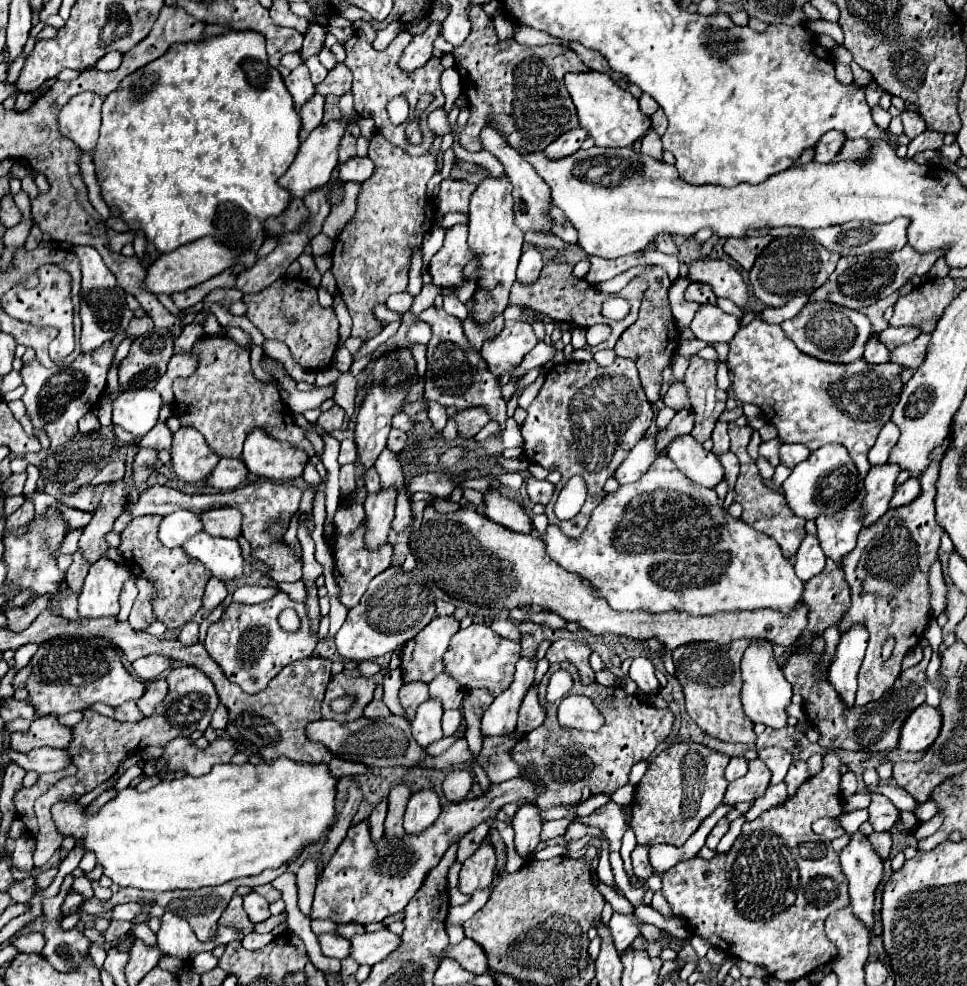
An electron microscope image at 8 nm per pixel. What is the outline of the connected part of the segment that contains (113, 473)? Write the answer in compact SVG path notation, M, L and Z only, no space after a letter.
M116 460L116 462L110 462L104 466L102 472L98 472L94 478L92 478L92 484L102 484L102 482L118 482L124 478L124 462Z

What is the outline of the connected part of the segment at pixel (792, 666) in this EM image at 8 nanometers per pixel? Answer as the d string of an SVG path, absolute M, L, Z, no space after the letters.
M924 646L924 660L904 672L900 672L896 684L892 686L892 692L888 696L880 698L876 704L868 704L868 708L852 708L852 712L844 712L844 704L840 704L840 696L836 696L836 690L830 686L828 680L812 682L812 672L818 662L818 656L812 656L810 650L798 650L786 666L782 668L786 680L792 684L794 694L800 694L804 698L804 710L808 720L818 726L820 740L818 744L822 748L844 748L844 750L860 750L860 752L880 752L880 750L892 750L896 748L900 724L904 724L908 712L918 708L924 700L924 680L926 680L926 666L932 656L932 646Z

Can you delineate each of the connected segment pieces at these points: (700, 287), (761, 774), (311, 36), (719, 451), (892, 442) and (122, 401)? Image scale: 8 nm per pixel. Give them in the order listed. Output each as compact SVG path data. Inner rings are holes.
M690 282L686 288L686 300L700 302L700 304L716 304L716 296L708 284L702 282Z
M752 760L748 764L748 772L744 778L738 778L728 784L724 794L724 804L736 806L740 802L754 802L758 796L764 794L770 782L770 770L762 760Z
M310 22L310 24L308 24L308 30L306 30L306 34L304 34L304 46L302 46L302 50L300 50L300 56L302 56L304 60L308 60L310 56L314 56L314 54L318 54L318 52L322 50L326 32L328 32L328 28L324 28L324 32L322 32L322 26L316 24L316 22Z
M718 422L714 432L712 432L712 440L714 440L714 448L712 452L716 456L722 456L728 452L728 446L730 446L730 438L728 438L728 426L724 422Z
M890 420L888 424L884 424L884 428L878 434L878 440L874 444L874 448L868 454L870 464L884 464L892 452L892 448L896 446L896 440L900 436L900 430L896 428L896 424Z
M154 390L124 392L114 400L112 424L122 426L136 438L142 438L148 430L154 428L160 406L160 394L156 394Z

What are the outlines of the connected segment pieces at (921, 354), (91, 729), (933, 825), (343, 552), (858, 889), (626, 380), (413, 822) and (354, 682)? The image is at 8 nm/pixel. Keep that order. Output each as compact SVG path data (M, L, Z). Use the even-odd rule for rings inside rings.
M920 334L916 340L902 344L896 352L890 352L890 362L896 362L906 368L918 368L926 358L926 348L930 346L930 334Z
M176 666L170 670L166 680L168 680L168 696L162 700L160 708L156 708L156 716L144 718L136 724L118 722L118 720L112 720L98 712L84 710L84 720L74 726L74 740L68 746L68 752L72 752L72 762L78 768L76 776L56 782L34 804L34 812L38 818L38 826L40 826L40 834L36 838L36 850L34 850L34 866L44 866L64 840L64 836L60 836L60 830L56 828L56 824L52 820L52 812L50 812L50 808L56 802L80 798L82 794L92 792L102 782L110 780L118 768L118 762L124 758L124 754L128 750L142 750L146 746L164 746L166 742L170 742L176 736L190 736L194 730L204 732L208 728L212 714L220 704L212 680L194 666Z
M938 812L934 818L930 818L928 822L922 822L922 824L918 826L916 838L924 838L924 836L930 836L930 834L934 834L934 832L936 832L940 826L942 826L942 814Z
M364 526L360 530L356 530L352 536L338 536L338 538L334 536L330 540L330 552L332 552L332 558L334 558L334 578L336 578L336 584L340 586L340 592L342 592L340 602L346 608L352 608L362 598L364 590L368 588L368 582L376 574L384 572L390 566L390 558L392 558L392 544L390 542L376 552L366 552L362 534L364 534Z
M860 830L850 834L850 842L840 850L840 866L848 880L850 902L856 916L872 928L874 890L882 880L882 858L874 850L868 836Z
M616 358L614 364L608 366L608 368L598 366L594 360L592 362L562 362L562 364L556 364L546 374L544 386L540 388L538 396L534 398L534 402L528 406L526 412L528 412L528 416L526 416L526 420L522 424L524 456L532 464L540 464L542 468L558 470L562 474L562 480L556 484L552 502L546 506L546 516L548 516L550 524L556 524L568 538L578 538L584 532L584 528L588 526L592 510L606 496L606 492L604 492L606 480L614 476L614 472L626 460L626 456L634 448L634 444L644 438L644 434L646 434L646 430L648 430L648 426L650 426L650 422L654 418L652 406L648 404L646 394L644 394L644 390L640 386L636 364L630 358ZM574 474L578 474L578 476L582 476L586 480L586 486L588 486L586 504L582 506L580 514L576 514L572 520L558 520L556 514L554 514L556 498L558 498L562 486Z
M420 790L408 800L404 814L404 830L408 834L420 834L428 826L432 826L438 816L440 816L440 802L436 792Z
M346 672L334 674L330 684L328 684L324 702L322 702L322 718L332 718L332 720L338 720L338 722L350 722L350 720L360 718L364 704L368 704L368 700L372 700L374 688L376 688L376 684L370 678L352 676L352 674L346 674ZM340 696L354 696L352 708L348 712L342 712L342 714L338 714L330 708L332 700L336 700Z

